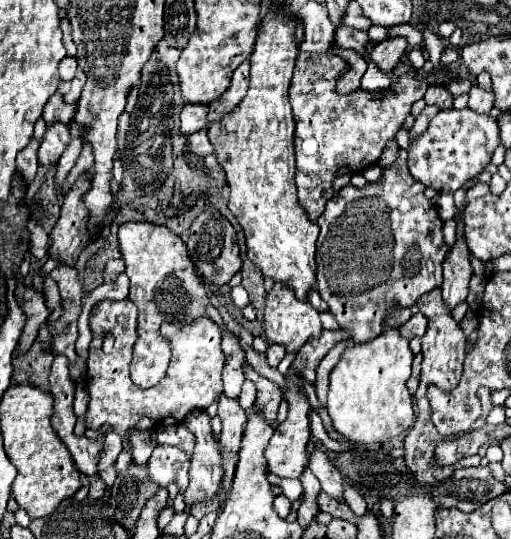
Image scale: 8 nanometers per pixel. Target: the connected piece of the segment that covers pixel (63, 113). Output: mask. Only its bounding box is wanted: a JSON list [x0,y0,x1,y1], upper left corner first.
[42,91,74,125]

